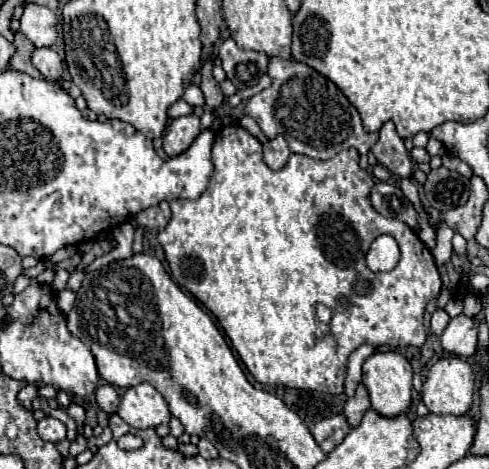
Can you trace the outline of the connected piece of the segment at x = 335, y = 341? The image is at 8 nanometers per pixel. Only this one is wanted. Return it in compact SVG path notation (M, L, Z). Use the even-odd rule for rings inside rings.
M225 125L215 133L215 143L213 143L213 157L215 161L215 173L211 175L207 191L199 199L175 199L171 201L171 219L167 227L157 235L165 259L169 263L171 275L177 281L181 289L189 289L189 293L199 299L219 321L223 327L225 335L231 339L235 351L239 353L241 361L249 369L249 373L255 377L255 381L263 385L283 385L283 387L293 387L293 389L313 389L313 391L323 391L329 395L339 395L343 393L343 379L345 379L345 365L347 357L351 351L355 351L359 345L389 345L389 347L423 347L427 333L423 327L423 313L425 307L431 299L435 299L441 293L441 277L437 273L435 261L431 251L419 241L419 237L409 229L409 225L397 221L397 219L387 219L379 215L371 201L369 201L369 191L375 185L373 177L363 171L357 161L359 153L355 149L345 149L333 159L321 161L321 159L311 159L307 155L291 155L287 165L281 171L273 171L263 163L263 151L261 143L249 135L241 125ZM379 235L391 235L395 237L399 249L401 249L401 259L395 269L387 273L373 273L367 267L365 255L371 247L371 243Z

